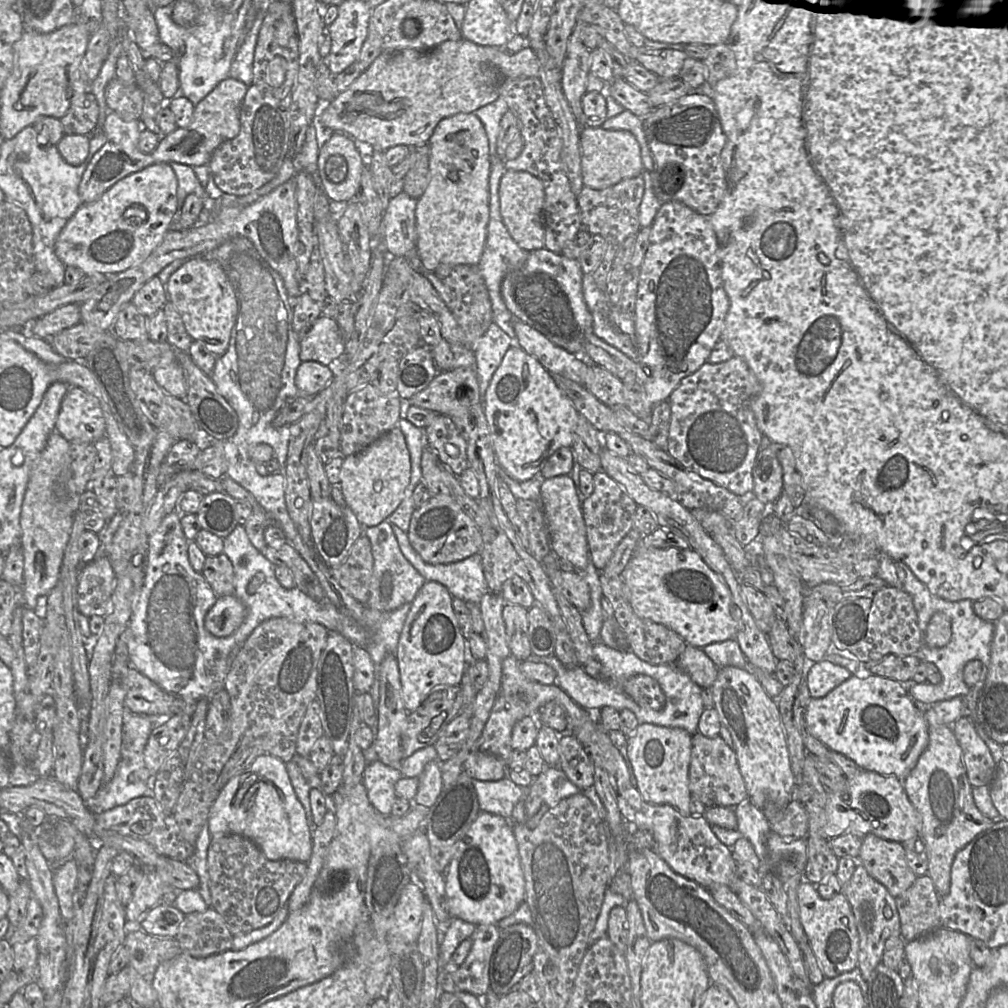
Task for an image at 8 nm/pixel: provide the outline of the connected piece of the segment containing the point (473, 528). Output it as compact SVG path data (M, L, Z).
M428 447L422 453L421 472L422 482L428 487L431 497L415 508L406 532L414 550L430 564L450 564L480 553L483 544L481 531L453 499L442 479L437 456Z

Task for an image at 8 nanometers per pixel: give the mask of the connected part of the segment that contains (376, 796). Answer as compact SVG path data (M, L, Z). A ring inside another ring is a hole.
M376 760L366 764L363 784L373 807L382 815L389 816L397 800L395 784L403 776L399 767L391 767Z

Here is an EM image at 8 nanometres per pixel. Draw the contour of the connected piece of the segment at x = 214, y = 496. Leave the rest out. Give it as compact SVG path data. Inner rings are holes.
M214 492L203 496L197 513L202 527L224 539L240 525L236 500L224 492Z

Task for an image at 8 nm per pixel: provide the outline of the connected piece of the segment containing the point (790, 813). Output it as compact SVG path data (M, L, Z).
M791 800L770 822L771 831L785 840L806 839L808 815L802 803Z

